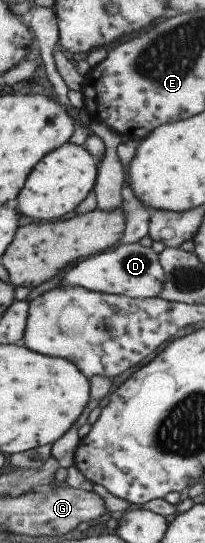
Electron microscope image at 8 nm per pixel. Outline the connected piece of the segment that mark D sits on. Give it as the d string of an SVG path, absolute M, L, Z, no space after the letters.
M138 242L122 244L80 261L65 274L61 284L82 286L96 292L126 295L135 299L154 298L160 297L162 290L166 288L166 272L160 254Z

